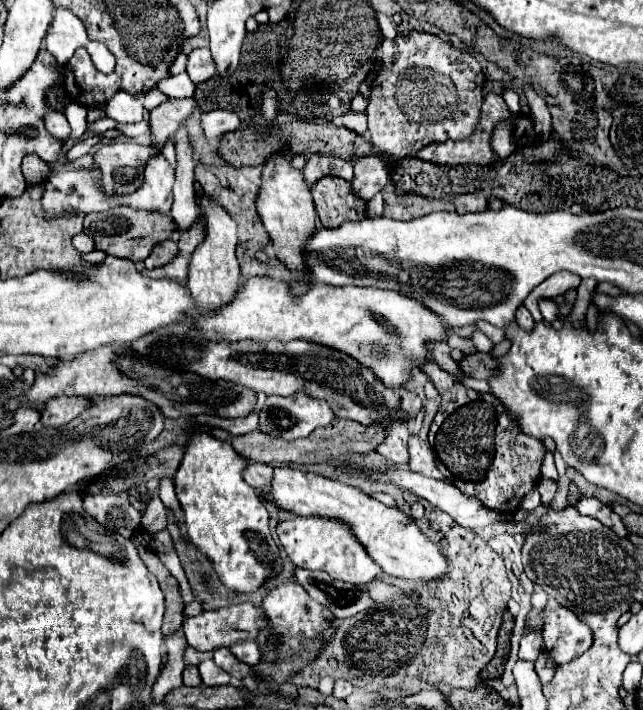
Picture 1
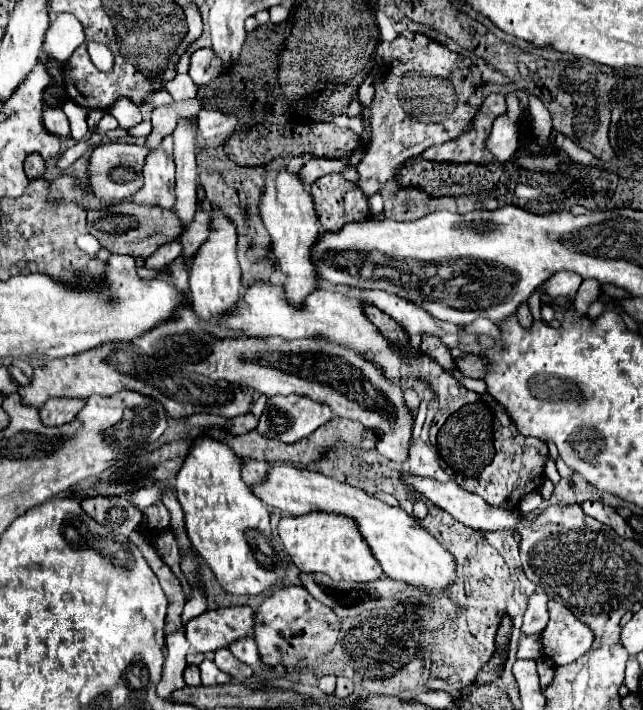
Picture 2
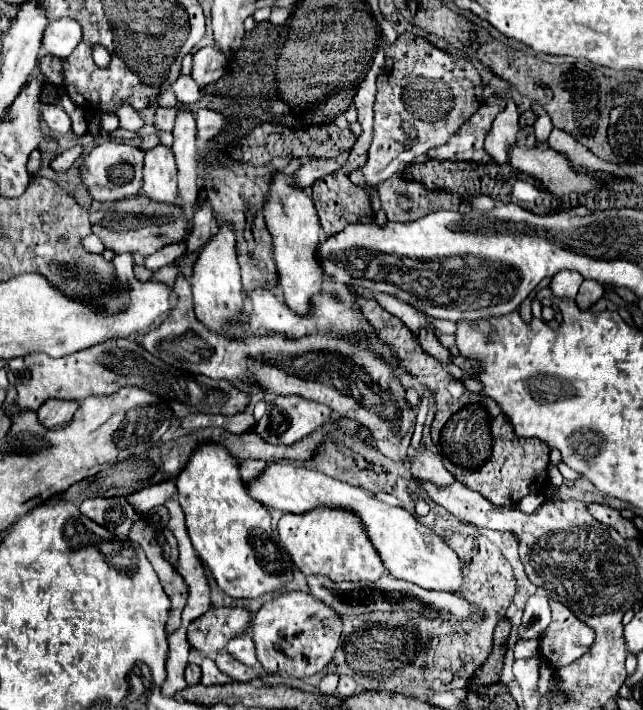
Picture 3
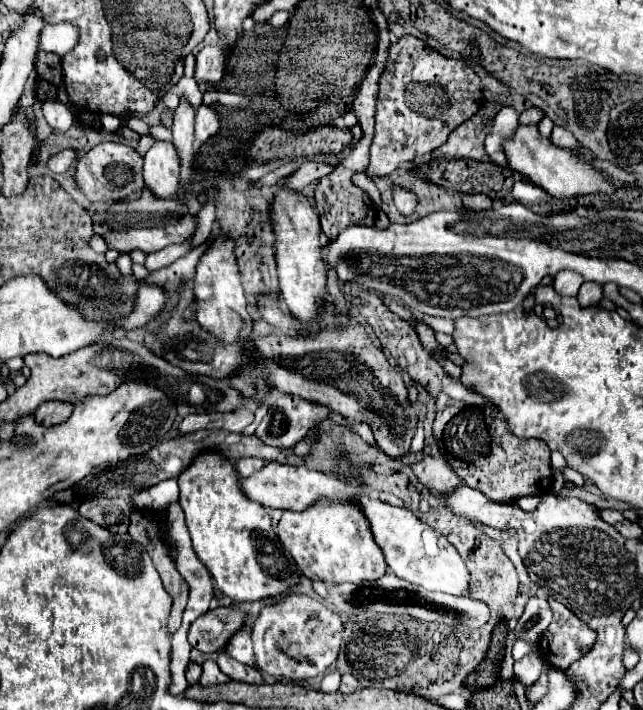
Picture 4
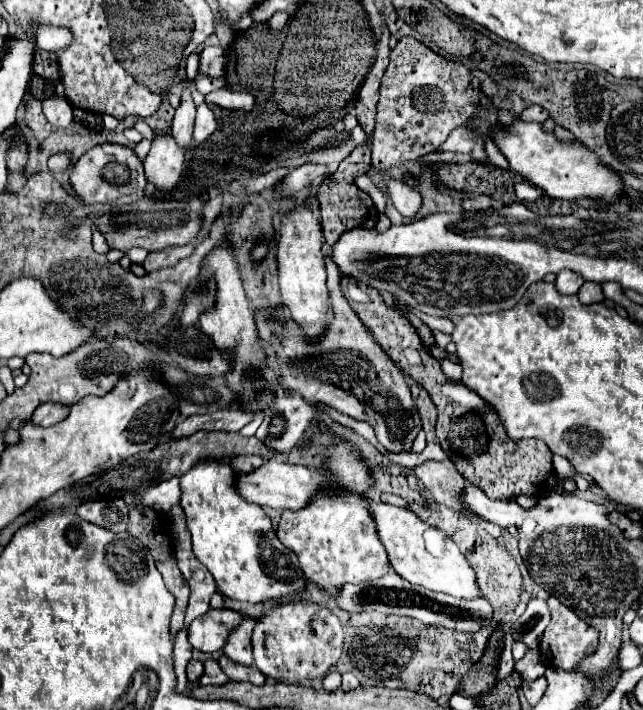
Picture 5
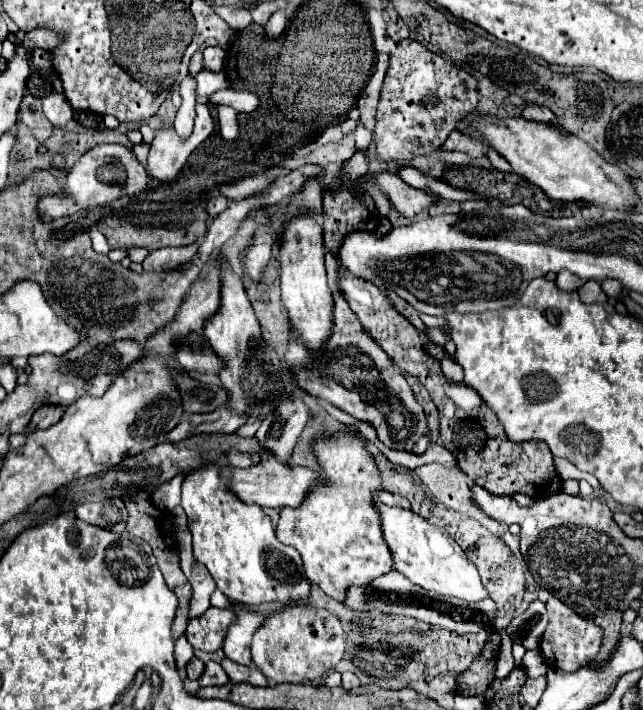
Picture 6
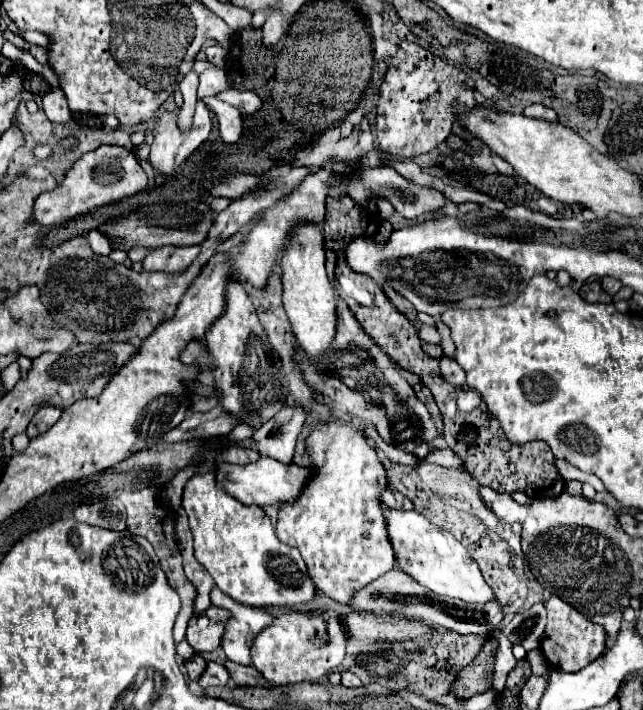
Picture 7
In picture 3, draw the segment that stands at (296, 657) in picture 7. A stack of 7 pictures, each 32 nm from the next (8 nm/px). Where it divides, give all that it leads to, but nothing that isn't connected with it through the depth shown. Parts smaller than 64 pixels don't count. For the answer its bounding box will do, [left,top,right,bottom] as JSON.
[252,590,342,678]

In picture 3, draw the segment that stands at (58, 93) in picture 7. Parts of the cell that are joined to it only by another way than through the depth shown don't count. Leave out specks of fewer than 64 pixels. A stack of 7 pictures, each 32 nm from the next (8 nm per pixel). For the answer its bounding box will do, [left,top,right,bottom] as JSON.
[42,106,70,134]

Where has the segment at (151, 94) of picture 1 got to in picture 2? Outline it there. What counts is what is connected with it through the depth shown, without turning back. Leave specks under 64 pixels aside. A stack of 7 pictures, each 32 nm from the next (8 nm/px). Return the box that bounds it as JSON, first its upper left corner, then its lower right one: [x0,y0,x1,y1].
[144,90,172,108]

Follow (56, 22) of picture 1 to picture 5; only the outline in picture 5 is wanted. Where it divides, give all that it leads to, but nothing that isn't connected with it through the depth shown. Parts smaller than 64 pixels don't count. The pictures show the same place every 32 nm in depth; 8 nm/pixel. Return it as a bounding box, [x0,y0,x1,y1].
[36,26,74,52]

